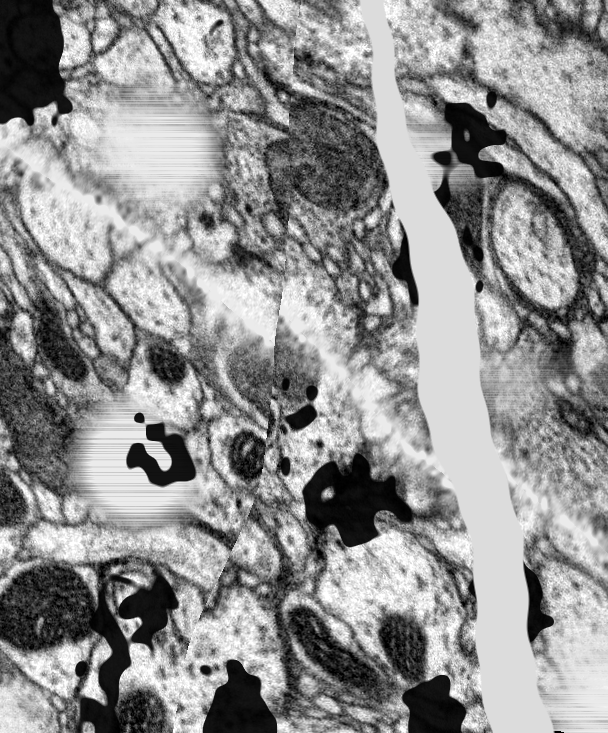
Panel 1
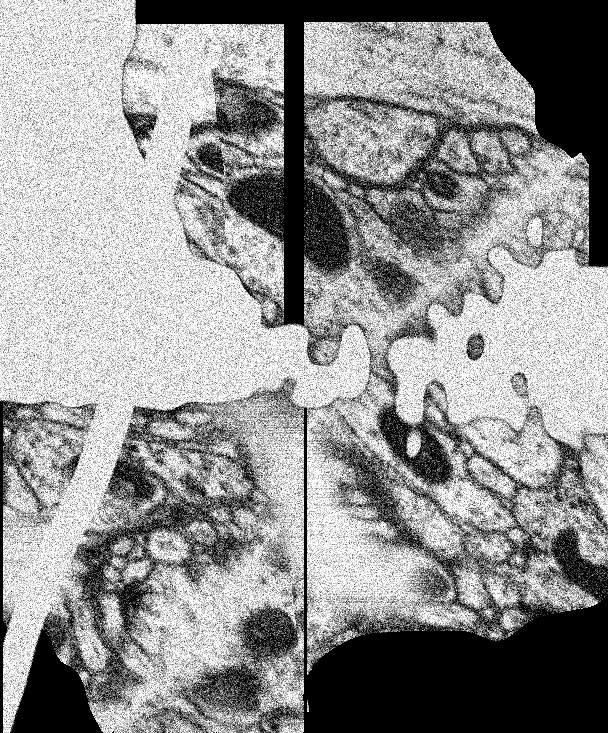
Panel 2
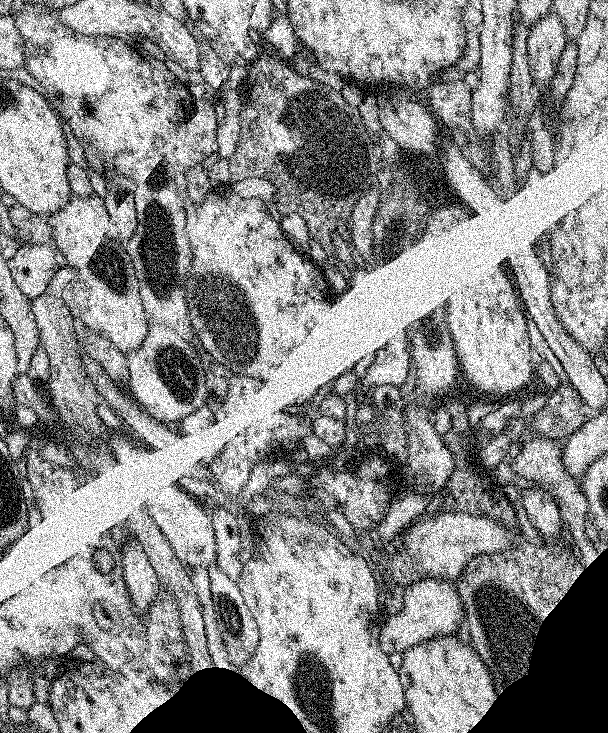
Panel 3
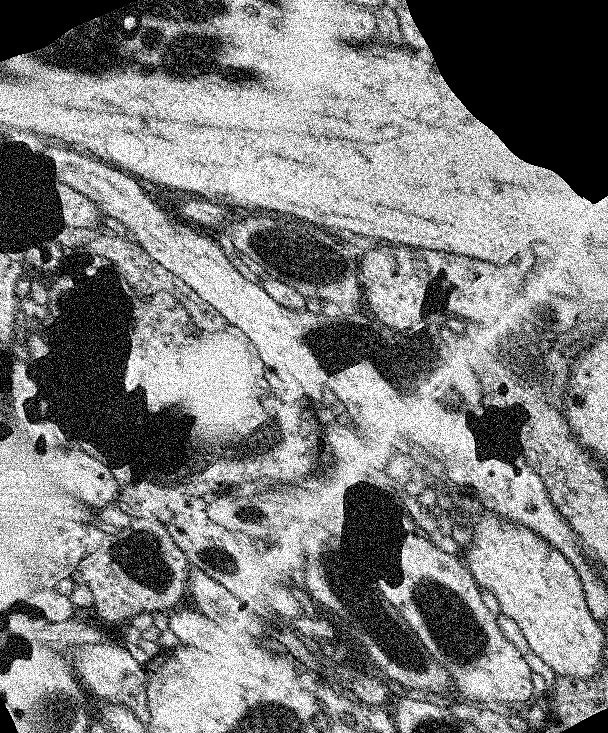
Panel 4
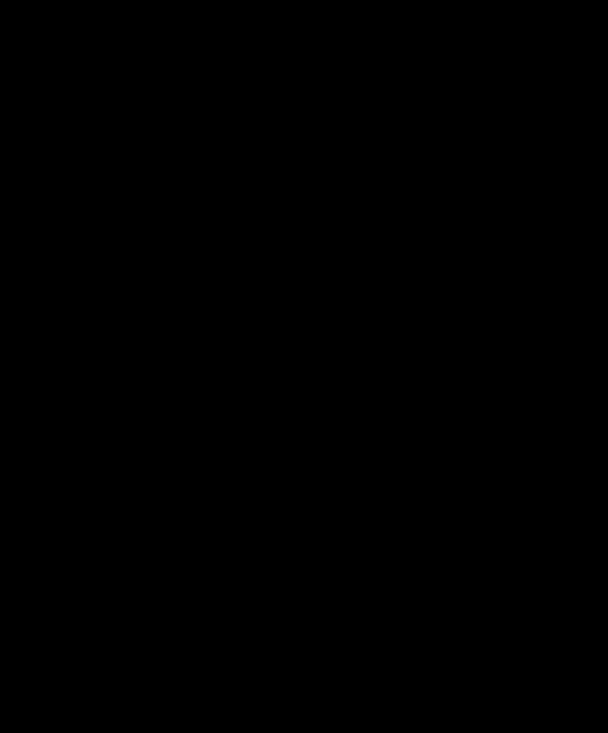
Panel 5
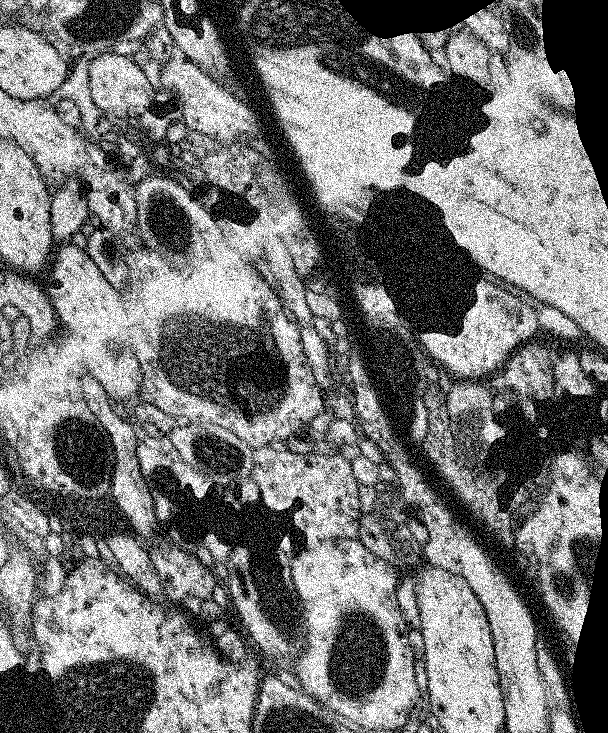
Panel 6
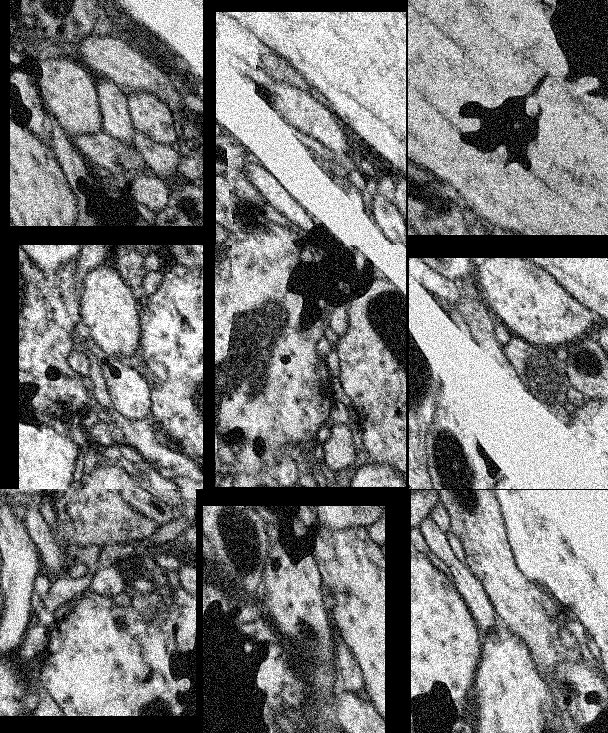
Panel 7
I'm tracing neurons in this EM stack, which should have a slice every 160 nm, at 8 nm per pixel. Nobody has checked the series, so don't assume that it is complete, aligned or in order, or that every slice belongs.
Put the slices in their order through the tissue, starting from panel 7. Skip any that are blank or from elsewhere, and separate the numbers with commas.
7, 2, 4, 6, 1, 3

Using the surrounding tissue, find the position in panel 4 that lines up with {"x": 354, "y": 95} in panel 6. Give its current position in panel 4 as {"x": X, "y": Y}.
{"x": 269, "y": 106}

